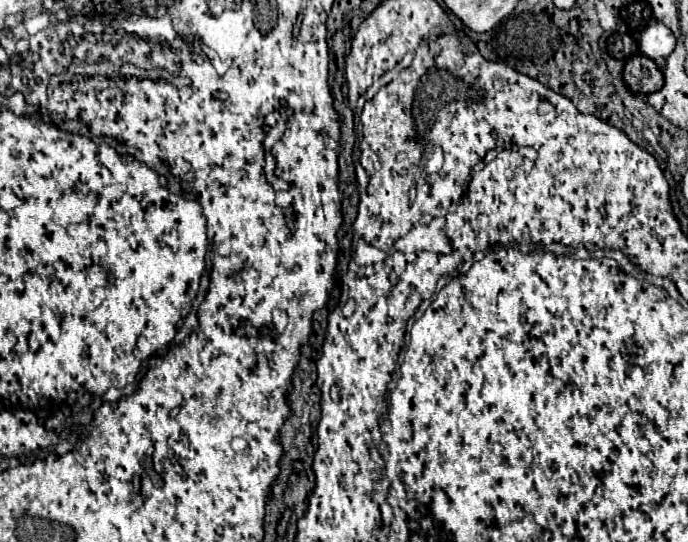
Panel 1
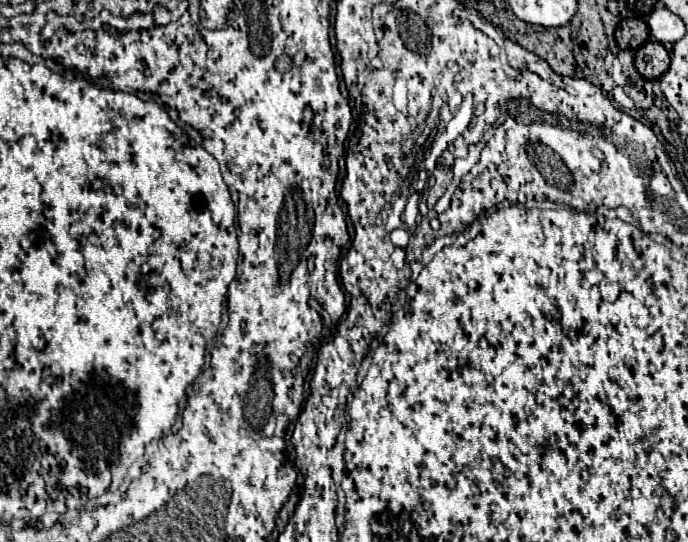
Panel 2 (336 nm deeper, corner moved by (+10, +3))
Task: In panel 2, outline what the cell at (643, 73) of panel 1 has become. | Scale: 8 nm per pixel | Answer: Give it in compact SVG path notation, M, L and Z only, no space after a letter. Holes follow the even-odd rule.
M648 42L636 50L636 68L646 80L660 78L670 66L670 54L660 42Z

